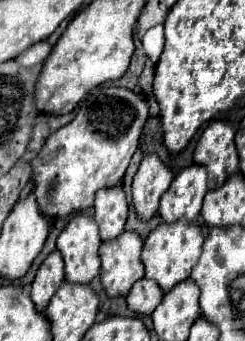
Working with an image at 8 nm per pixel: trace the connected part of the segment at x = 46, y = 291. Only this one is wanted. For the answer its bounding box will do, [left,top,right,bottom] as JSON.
[32,250,64,312]

